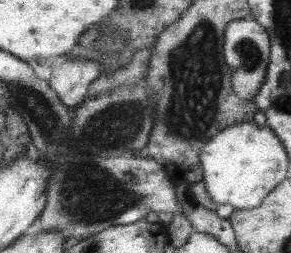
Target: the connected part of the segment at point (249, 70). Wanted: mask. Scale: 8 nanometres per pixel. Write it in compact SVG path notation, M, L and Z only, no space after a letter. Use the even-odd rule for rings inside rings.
M253 17L237 19L229 23L225 31L225 60L234 71L234 91L242 101L252 103L258 87L266 77L269 66L269 34Z

